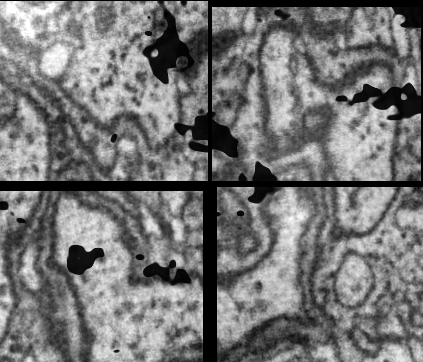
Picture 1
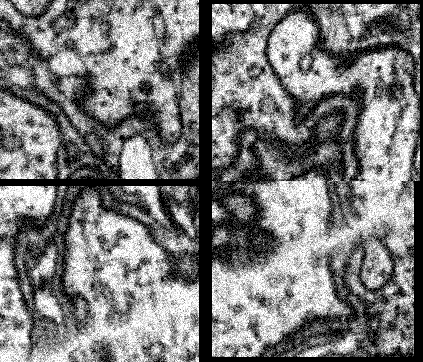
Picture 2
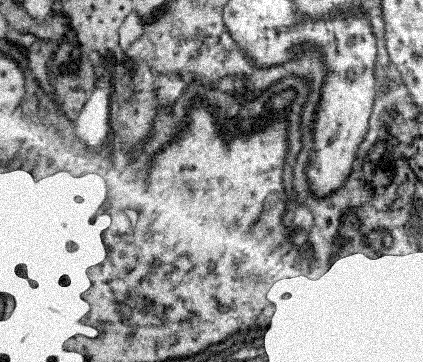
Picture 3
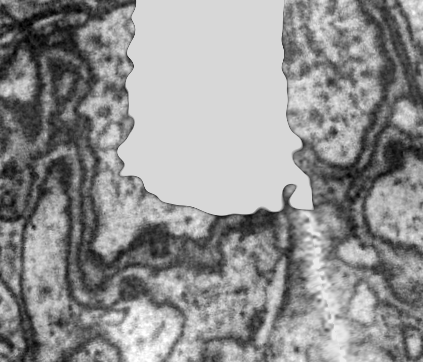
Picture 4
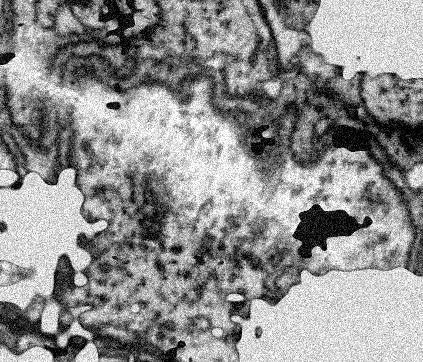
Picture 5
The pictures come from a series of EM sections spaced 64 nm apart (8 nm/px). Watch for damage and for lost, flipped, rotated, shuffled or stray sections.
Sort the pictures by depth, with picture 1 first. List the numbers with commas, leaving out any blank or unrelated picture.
1, 2, 3, 4, 5

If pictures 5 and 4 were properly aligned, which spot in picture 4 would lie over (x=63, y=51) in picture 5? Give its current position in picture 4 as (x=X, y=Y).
(x=75, y=307)

